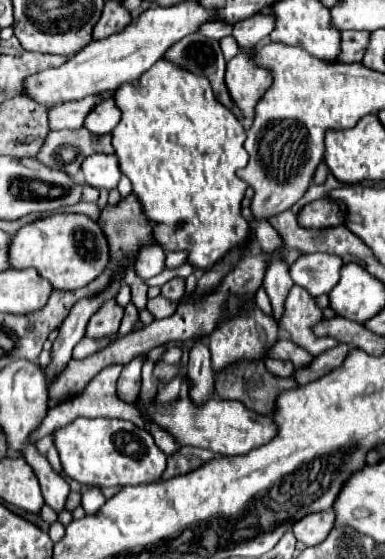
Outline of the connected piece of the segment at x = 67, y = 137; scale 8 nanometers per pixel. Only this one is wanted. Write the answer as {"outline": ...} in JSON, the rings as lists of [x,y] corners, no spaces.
{"outline":[[[85,128],[79,130],[59,130],[49,132],[41,150],[37,152],[37,160],[53,170],[61,170],[67,176],[79,174],[79,164],[83,158],[91,154],[111,154],[111,136],[91,136]]]}

